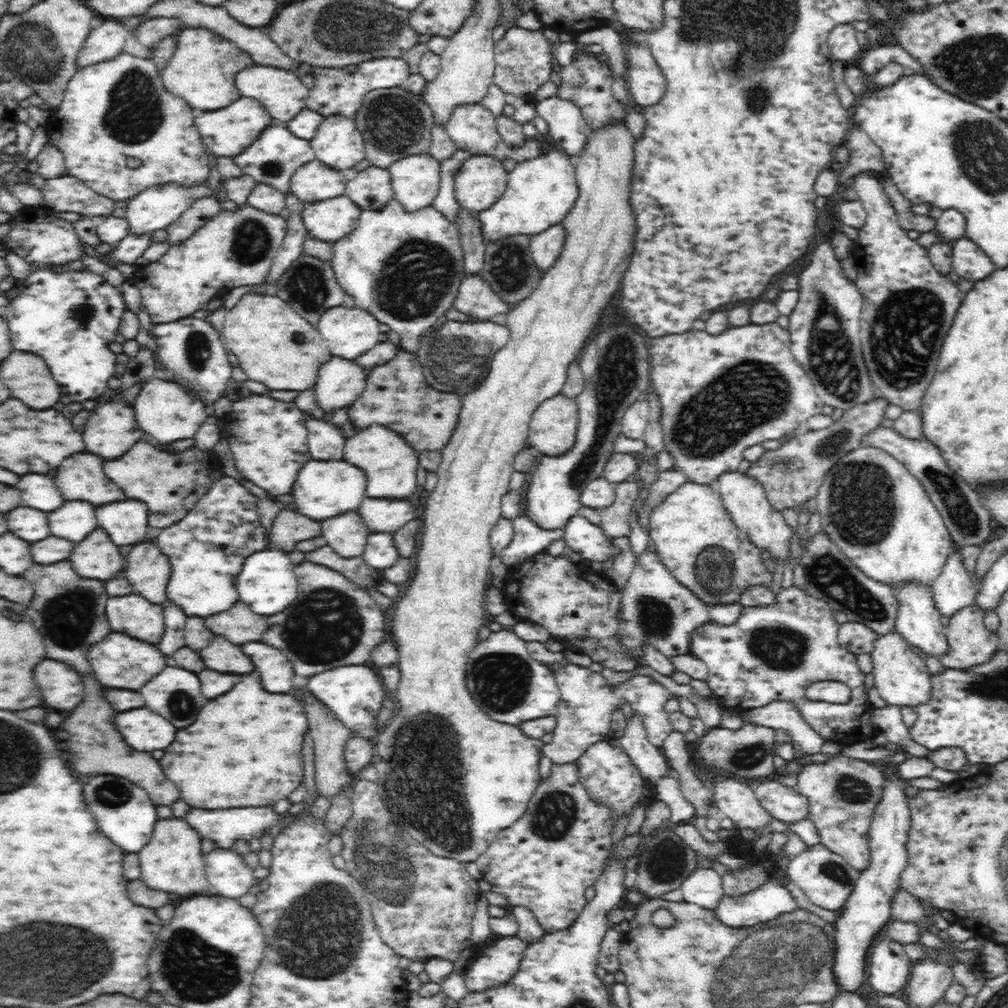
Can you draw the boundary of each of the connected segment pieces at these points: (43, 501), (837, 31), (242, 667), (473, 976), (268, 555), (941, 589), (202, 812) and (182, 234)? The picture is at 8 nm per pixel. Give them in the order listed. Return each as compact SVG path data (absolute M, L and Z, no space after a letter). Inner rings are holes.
M45 474L21 475L18 482L18 490L22 494L22 500L30 508L38 508L44 512L56 510L64 504L62 494L58 492L58 487L54 484L53 477Z
M852 24L836 26L829 32L827 40L834 60L840 60L844 66L851 66L858 60L863 48L856 41L856 29Z
M214 638L208 648L200 650L200 656L210 670L218 672L234 672L234 674L248 674L252 672L250 658L242 654L242 650L230 644L226 638Z
M517 935L492 939L462 974L469 991L490 991L505 986L518 972L527 943Z
M267 548L254 552L244 561L242 570L235 580L236 590L240 600L250 606L252 612L262 616L272 616L290 606L298 596L298 579L295 575L295 565L284 551Z
M954 546L942 574L930 584L933 601L942 616L950 617L958 610L975 604L976 586L962 564L961 549Z
M262 805L262 808L257 806L246 808L219 808L219 809L202 809L190 807L188 812L183 817L186 819L186 823L190 824L190 827L195 831L198 831L200 838L208 838L212 840L216 846L220 848L232 848L234 846L234 840L252 840L258 838L266 828L272 828L274 824L278 824L282 818L278 814L274 814L274 810L268 805Z
M205 197L195 201L189 210L165 228L168 233L166 242L174 246L188 240L199 228L202 228L203 224L206 224L206 221L220 212L222 212L221 204L215 197Z

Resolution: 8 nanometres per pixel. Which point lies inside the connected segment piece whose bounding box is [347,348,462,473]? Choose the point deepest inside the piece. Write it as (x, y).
(397, 395)

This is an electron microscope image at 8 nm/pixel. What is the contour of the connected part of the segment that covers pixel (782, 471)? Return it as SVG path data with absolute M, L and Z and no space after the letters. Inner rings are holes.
M883 397L874 398L844 411L837 421L825 429L805 428L805 431L784 442L780 448L766 450L745 472L753 476L754 480L761 481L766 496L774 508L780 511L788 508L798 511L804 502L815 498L825 474L840 460L840 457L863 446L864 434L879 427L884 420L884 409L888 404L889 402Z

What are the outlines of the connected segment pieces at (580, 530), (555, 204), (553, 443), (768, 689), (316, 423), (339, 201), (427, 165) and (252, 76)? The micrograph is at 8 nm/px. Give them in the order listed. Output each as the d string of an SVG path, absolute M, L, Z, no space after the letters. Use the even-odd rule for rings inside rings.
M572 516L562 529L561 538L565 546L580 554L582 559L603 562L618 556L620 549L608 541L600 525L592 524L587 518Z
M555 144L533 159L516 163L516 168L508 173L507 188L502 198L491 208L478 213L480 232L486 245L510 236L538 235L563 222L579 196L571 157Z
M562 393L545 400L529 422L528 445L542 455L562 455L574 446L578 428L577 401Z
M796 585L789 588L780 587L775 592L775 603L744 607L736 622L730 626L710 622L698 627L696 634L692 636L689 652L706 663L708 678L705 682L724 707L746 711L760 708L774 701L789 701L795 704L795 708L798 708L800 717L825 740L838 741L844 738L846 740L860 740L860 738L870 740L878 733L871 721L874 708L868 701L865 674L860 671L857 664L857 654L845 650L838 640L840 625L828 603L808 595ZM826 680L842 682L850 687L852 691L850 701L836 704L806 698L808 686Z
M305 417L309 454L314 460L340 460L343 458L346 437L338 425L325 418Z
M348 196L308 203L302 212L307 233L320 243L337 243L358 226L361 209Z
M428 153L412 154L390 164L393 199L407 212L431 206L440 189L441 162Z
M254 64L238 72L235 82L240 94L262 104L275 123L285 123L287 120L293 119L301 110L306 109L308 87L304 85L296 72Z

